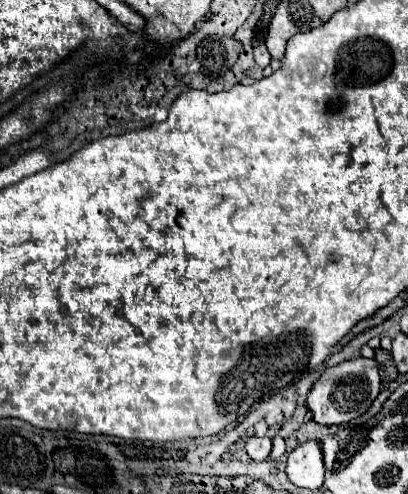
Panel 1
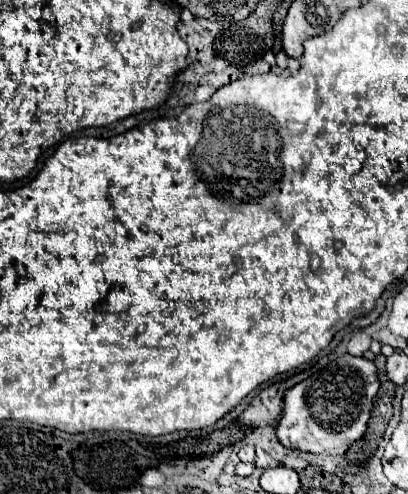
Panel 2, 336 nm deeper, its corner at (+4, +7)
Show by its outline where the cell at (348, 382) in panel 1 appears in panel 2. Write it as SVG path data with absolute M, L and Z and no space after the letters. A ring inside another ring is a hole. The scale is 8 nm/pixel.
M343 354L285 392L285 412L277 426L277 438L283 446L295 450L343 454L351 442L363 436L377 390L379 378L375 364L365 358Z

